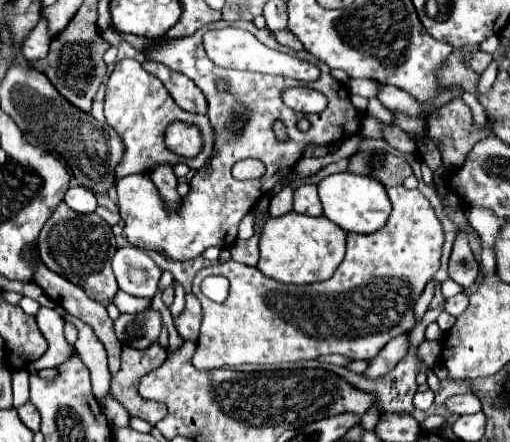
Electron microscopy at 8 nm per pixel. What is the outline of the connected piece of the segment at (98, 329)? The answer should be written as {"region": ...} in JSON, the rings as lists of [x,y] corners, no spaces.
{"region":[[[25,252],[25,258],[33,258],[35,262],[37,262],[37,274],[35,274],[35,282],[43,288],[43,292],[51,298],[51,300],[55,300],[57,304],[61,304],[67,312],[71,312],[73,316],[79,316],[83,322],[87,322],[93,330],[95,330],[95,334],[99,336],[99,340],[103,342],[103,346],[105,346],[105,350],[107,350],[107,358],[109,358],[109,372],[111,374],[115,374],[117,370],[119,370],[119,356],[121,356],[121,342],[119,342],[119,338],[115,336],[115,330],[113,330],[113,320],[109,318],[109,314],[107,314],[107,310],[105,310],[105,306],[103,304],[99,304],[97,300],[93,300],[93,298],[89,298],[87,294],[85,294],[85,290],[83,288],[79,288],[79,286],[75,286],[75,284],[71,284],[69,280],[65,280],[63,276],[59,276],[59,274],[55,274],[55,272],[51,272],[49,268],[45,268],[45,264],[37,258],[37,254],[31,254],[31,252]]]}

